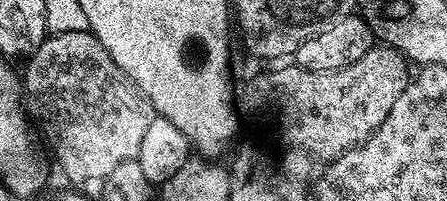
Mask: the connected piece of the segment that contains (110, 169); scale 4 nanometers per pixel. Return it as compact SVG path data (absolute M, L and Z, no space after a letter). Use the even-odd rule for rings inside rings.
M87 29L87 30L83 30L83 31L82 31L82 32L62 32L62 33L61 33L61 34L48 34L48 35L47 35L47 37L45 37L45 40L44 40L44 43L43 43L43 44L42 44L42 45L41 45L41 46L39 46L39 48L37 48L37 49L36 49L36 50L35 50L35 51L34 51L34 52L33 52L33 53L32 53L32 54L30 54L30 55L28 55L28 57L27 57L27 59L26 59L26 65L28 65L28 67L26 67L26 68L25 68L25 70L24 70L24 74L23 74L23 70L22 70L22 105L23 105L23 107L24 107L24 109L25 109L25 111L26 111L26 114L27 114L27 117L28 117L28 118L29 118L29 119L31 119L31 121L32 121L32 122L33 122L33 123L35 123L35 125L36 125L36 126L37 126L37 127L38 127L38 130L39 130L39 126L38 126L38 125L40 125L40 130L41 130L41 131L40 131L40 130L39 130L39 133L40 133L40 134L41 134L41 135L42 135L42 138L43 138L43 134L42 134L42 133L44 133L44 138L45 138L45 139L44 139L44 138L43 138L43 141L44 141L44 142L45 142L45 143L46 143L46 146L47 146L47 142L46 142L46 141L48 141L48 146L49 146L49 147L48 147L48 146L47 146L47 149L48 149L48 150L49 150L49 151L50 151L50 154L51 154L51 150L50 150L50 149L52 149L52 154L53 154L53 156L54 156L54 157L56 157L56 162L57 162L57 164L58 164L58 165L60 165L60 170L61 170L61 172L62 172L62 173L64 173L64 174L65 174L65 176L66 176L66 177L68 177L68 178L69 178L69 180L70 180L70 181L72 181L72 182L84 182L84 181L86 181L86 180L87 180L87 178L104 178L104 179L107 179L107 178L108 178L108 177L109 177L109 176L110 176L110 175L112 175L112 173L113 173L113 172L114 172L114 168L118 168L118 164L119 164L119 163L120 163L120 162L125 162L125 161L126 161L126 160L130 160L130 159L131 159L131 158L136 158L136 157L137 157L137 156L138 156L138 147L139 147L139 145L141 145L141 144L142 144L142 132L146 132L146 128L147 128L147 127L148 127L148 125L149 125L149 124L150 124L150 120L151 120L151 119L152 119L152 118L153 118L153 116L154 116L154 111L153 111L153 109L152 109L152 105L151 105L151 104L150 104L150 103L149 103L149 102L147 102L147 101L146 101L146 99L145 99L145 98L144 98L144 97L143 97L143 96L142 96L142 92L141 92L141 91L140 91L140 89L138 89L138 87L137 87L137 86L135 86L135 85L134 85L134 83L132 83L132 81L131 81L131 80L130 80L130 76L126 76L126 72L122 72L122 68L118 68L118 64L114 64L114 60L110 60L110 56L109 56L109 55L108 55L108 53L107 53L107 52L106 52L106 48L102 48L102 44L101 44L101 43L100 43L100 41L98 41L98 39L97 39L97 38L95 38L95 37L94 37L94 35L92 35L92 31L91 31L91 30L89 30L89 29Z

